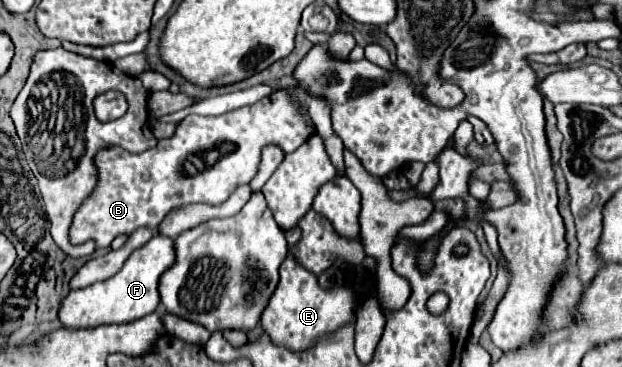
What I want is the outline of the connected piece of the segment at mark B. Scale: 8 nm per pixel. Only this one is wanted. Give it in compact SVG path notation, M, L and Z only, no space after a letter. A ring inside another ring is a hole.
M287 86L251 106L219 116L189 114L171 138L159 140L155 148L143 154L131 154L121 148L101 150L95 158L99 184L73 218L71 242L95 240L97 248L105 248L115 236L131 234L141 226L157 230L159 222L175 206L193 202L221 204L239 186L249 184L257 176L265 146L273 144L283 152L295 152L313 134L315 126L309 116L307 92L299 86ZM211 150L215 150L215 164L207 166L203 154Z

